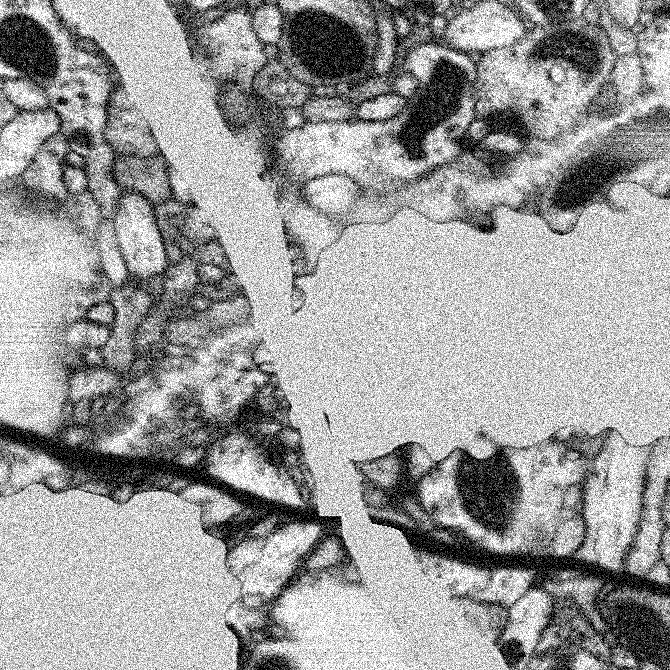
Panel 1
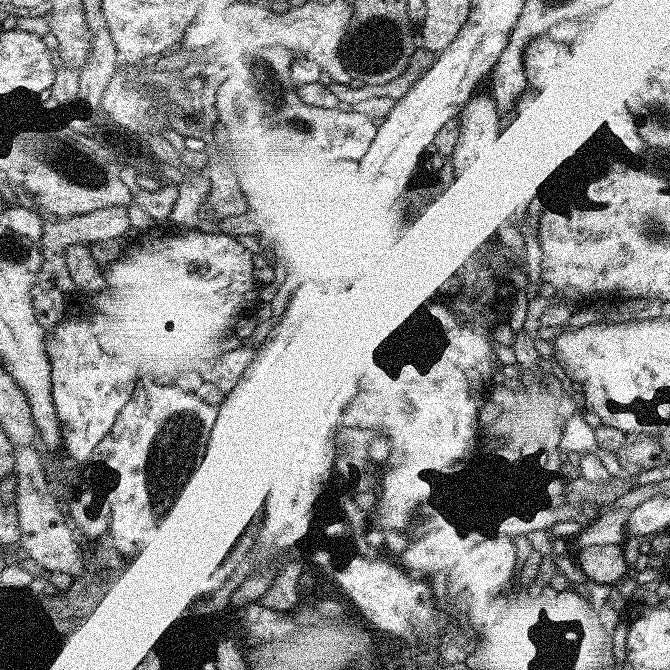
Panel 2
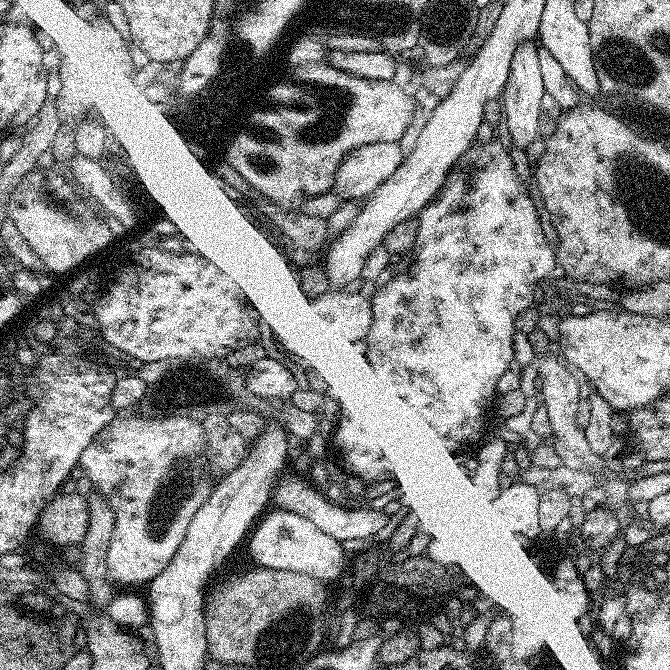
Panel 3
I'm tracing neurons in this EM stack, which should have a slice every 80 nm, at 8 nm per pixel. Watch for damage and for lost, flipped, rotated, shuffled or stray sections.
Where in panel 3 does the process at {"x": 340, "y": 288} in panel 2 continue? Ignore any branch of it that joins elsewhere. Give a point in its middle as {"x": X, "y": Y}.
{"x": 338, "y": 316}

